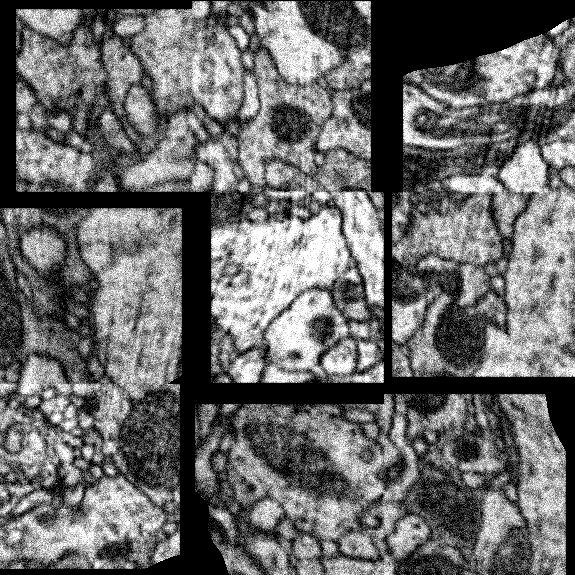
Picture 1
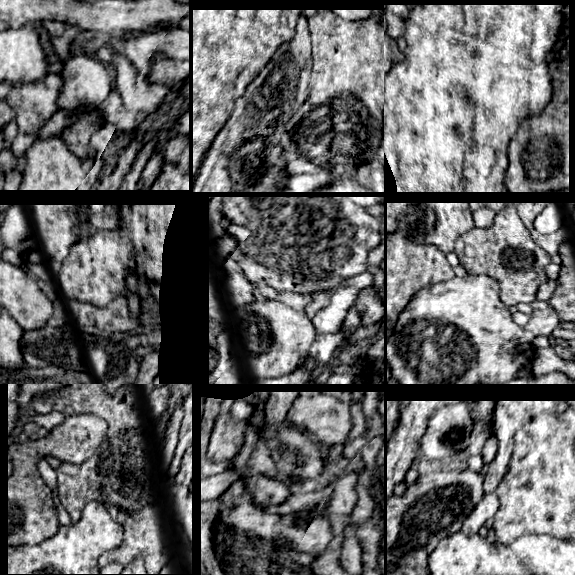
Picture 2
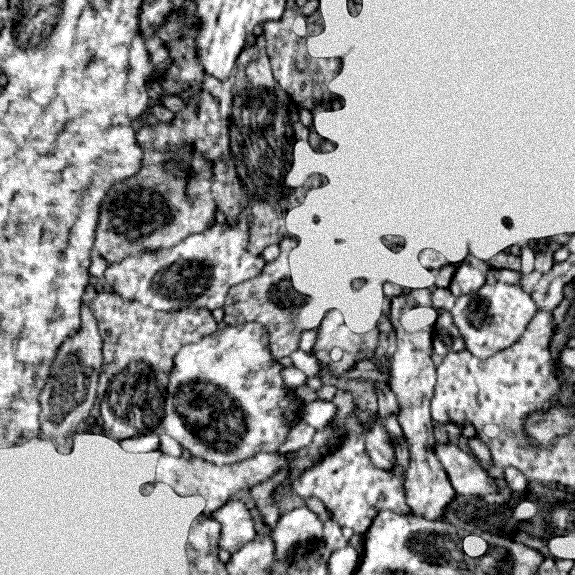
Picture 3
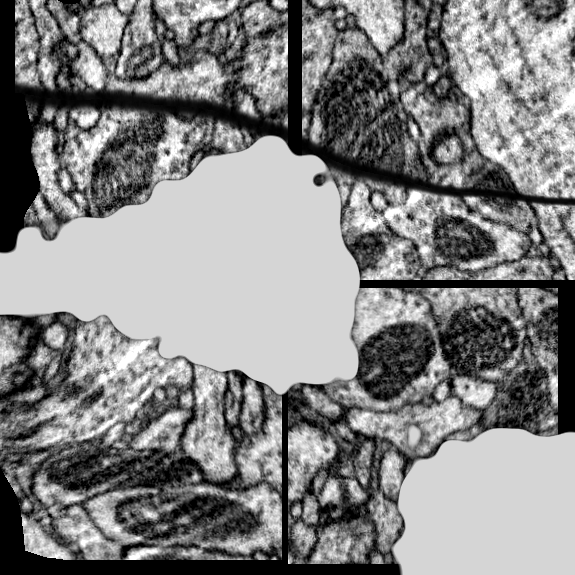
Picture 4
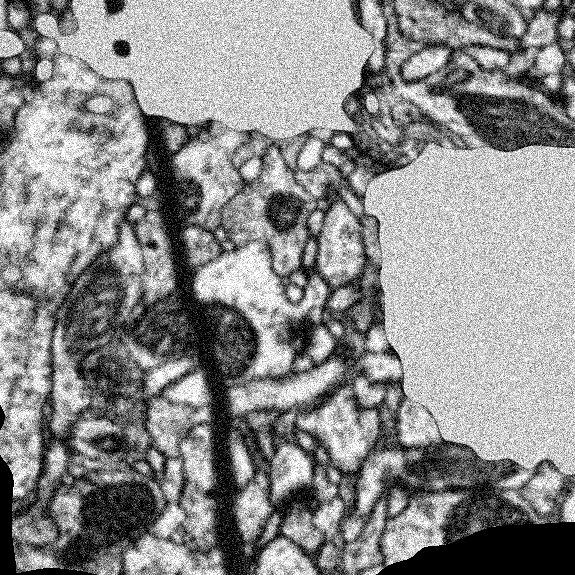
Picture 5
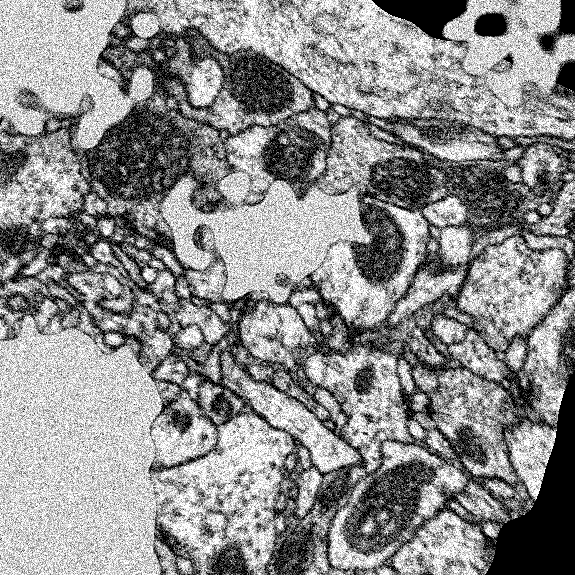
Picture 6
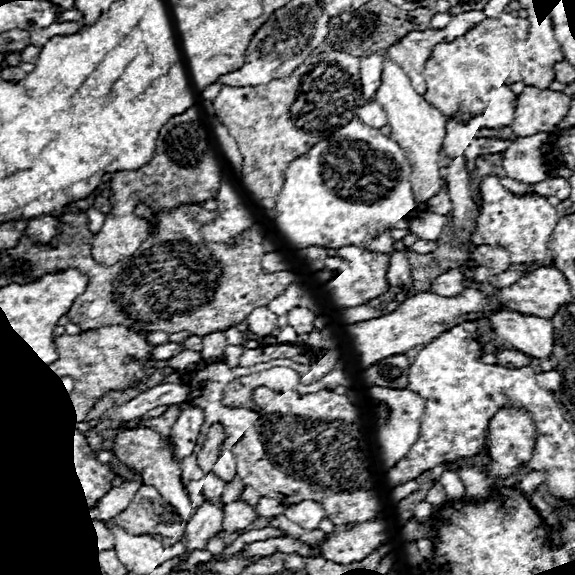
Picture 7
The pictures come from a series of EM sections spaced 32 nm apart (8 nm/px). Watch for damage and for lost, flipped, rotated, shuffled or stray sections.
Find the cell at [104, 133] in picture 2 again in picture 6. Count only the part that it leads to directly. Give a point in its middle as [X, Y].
[437, 441]

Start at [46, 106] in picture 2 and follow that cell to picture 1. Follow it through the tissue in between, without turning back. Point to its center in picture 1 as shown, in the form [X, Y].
[124, 71]

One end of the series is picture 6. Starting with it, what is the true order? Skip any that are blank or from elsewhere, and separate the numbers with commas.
6, 1, 4, 3, 7, 5, 2

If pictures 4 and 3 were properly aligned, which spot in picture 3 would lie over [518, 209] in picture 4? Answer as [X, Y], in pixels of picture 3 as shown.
[111, 243]

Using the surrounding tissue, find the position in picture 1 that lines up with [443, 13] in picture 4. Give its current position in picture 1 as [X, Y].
[104, 366]

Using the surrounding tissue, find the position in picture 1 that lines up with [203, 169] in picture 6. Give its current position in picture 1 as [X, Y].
[350, 171]

